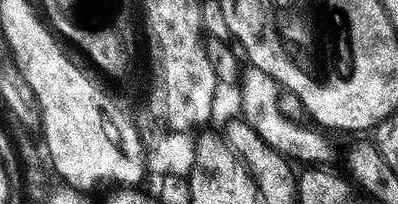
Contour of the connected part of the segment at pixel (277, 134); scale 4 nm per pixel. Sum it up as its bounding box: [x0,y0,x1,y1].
[237,65,331,165]

